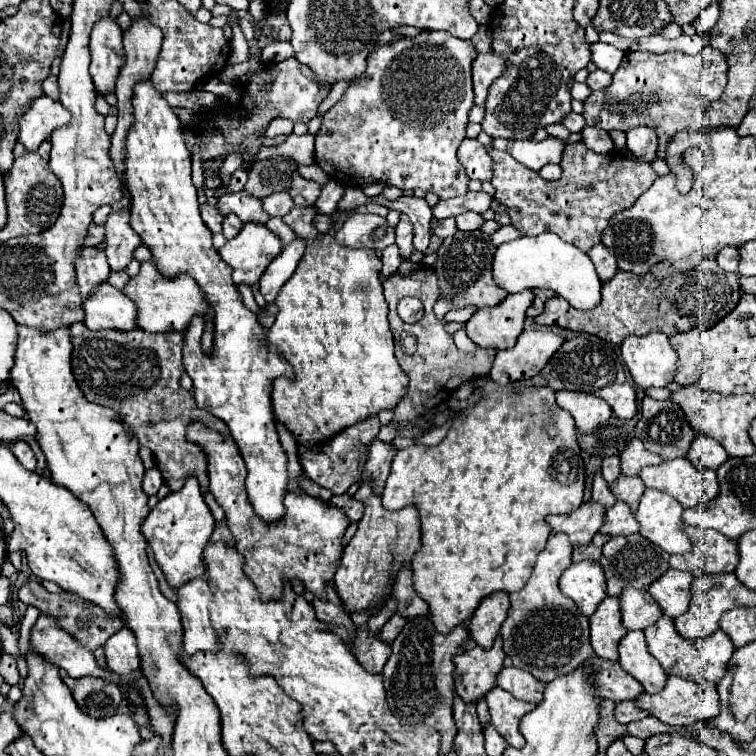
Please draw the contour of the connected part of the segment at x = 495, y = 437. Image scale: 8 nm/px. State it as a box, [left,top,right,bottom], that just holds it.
[382,380,584,634]

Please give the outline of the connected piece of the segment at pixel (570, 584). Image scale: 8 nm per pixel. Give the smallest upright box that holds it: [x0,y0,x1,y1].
[560,562,606,616]

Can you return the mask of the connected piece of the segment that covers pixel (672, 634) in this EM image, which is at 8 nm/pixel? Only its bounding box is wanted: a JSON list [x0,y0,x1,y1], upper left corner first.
[644,614,735,682]

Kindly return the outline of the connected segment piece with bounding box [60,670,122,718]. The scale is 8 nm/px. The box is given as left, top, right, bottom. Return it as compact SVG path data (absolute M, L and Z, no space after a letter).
M60 670L60 678L70 688L78 708L92 718L112 716L122 700L120 688L114 682L104 682L94 676L70 678L64 670Z

